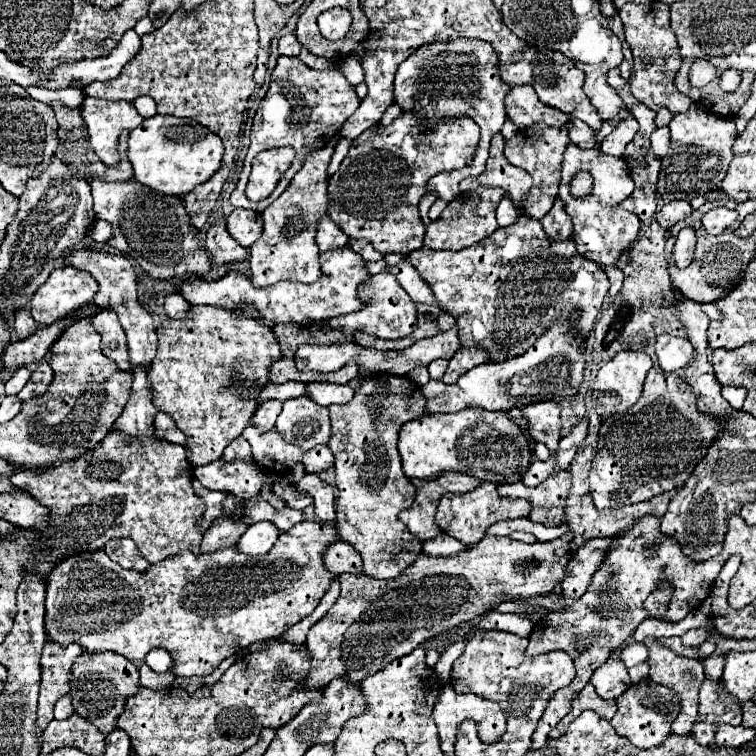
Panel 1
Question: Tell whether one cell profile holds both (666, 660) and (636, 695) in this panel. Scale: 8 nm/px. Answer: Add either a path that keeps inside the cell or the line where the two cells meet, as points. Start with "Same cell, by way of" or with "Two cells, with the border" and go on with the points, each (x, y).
Two cells, with the border (649, 680), (655, 681), (660, 685), (666, 686), (667, 688), (675, 689), (675, 692), (678, 692), (679, 696), (681, 696), (681, 705)

